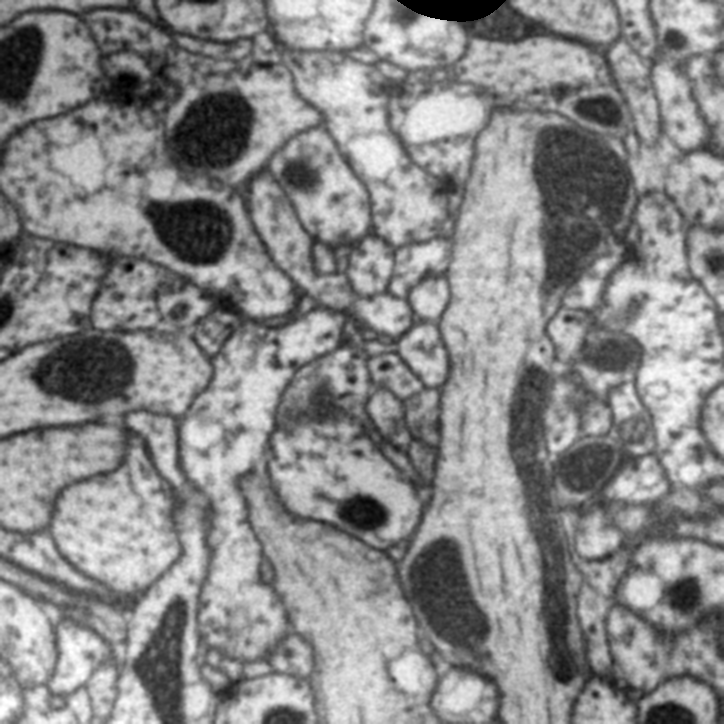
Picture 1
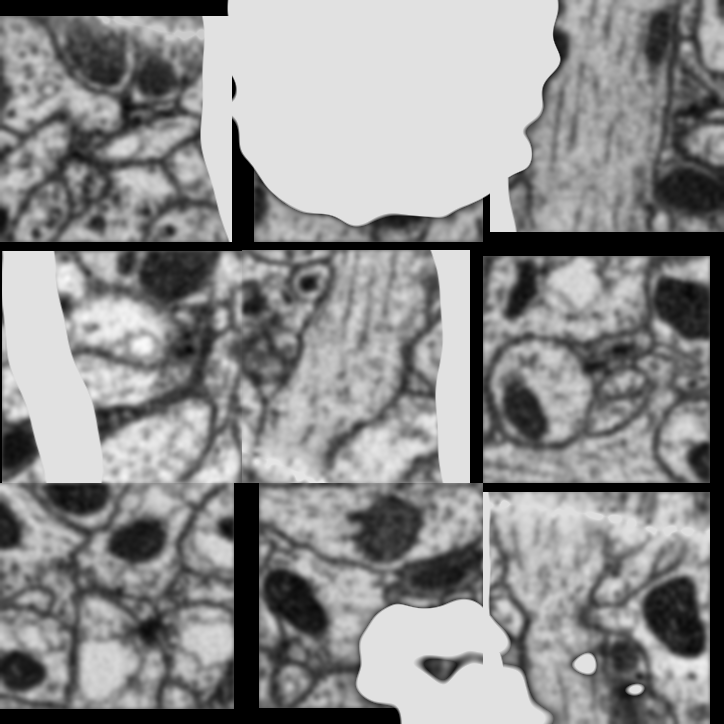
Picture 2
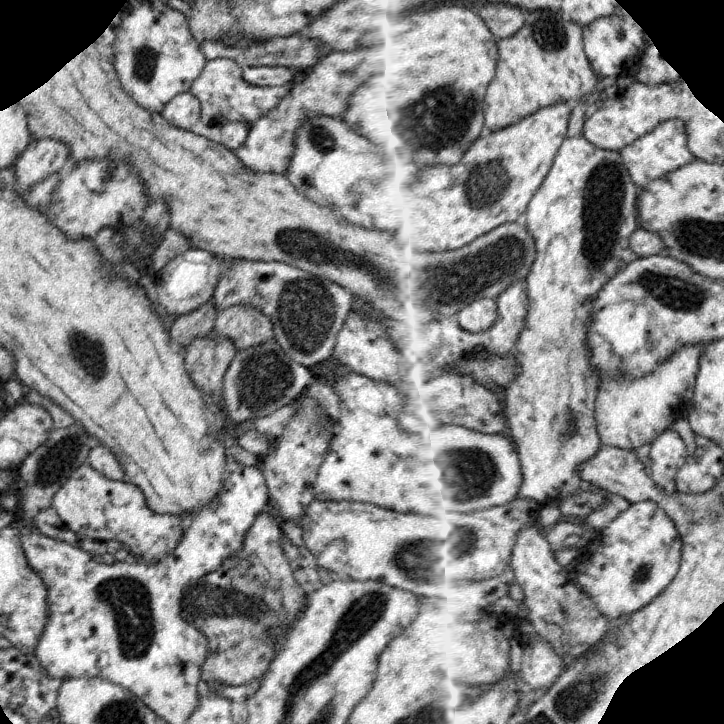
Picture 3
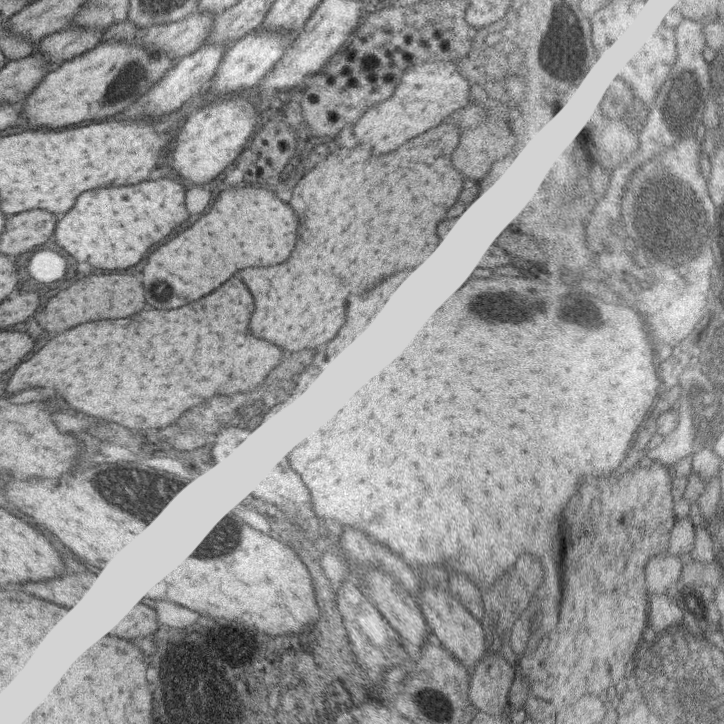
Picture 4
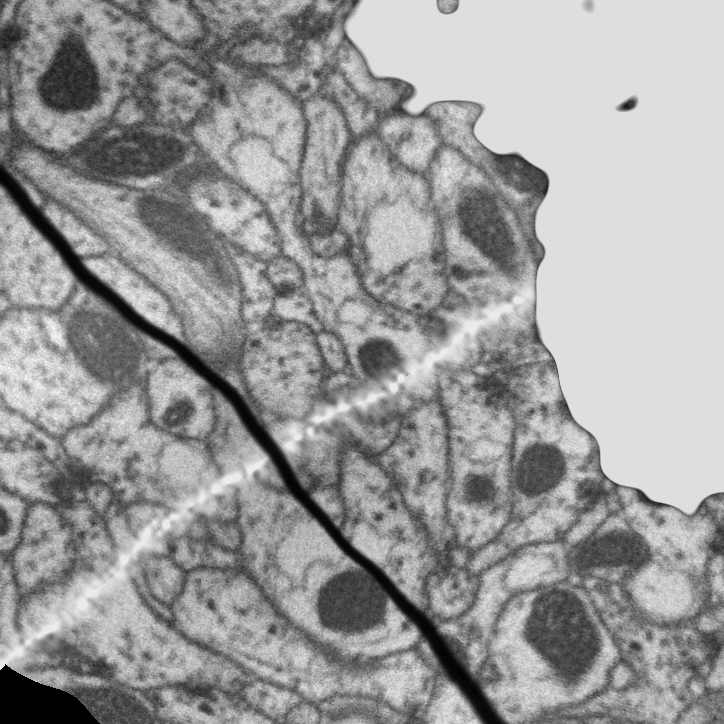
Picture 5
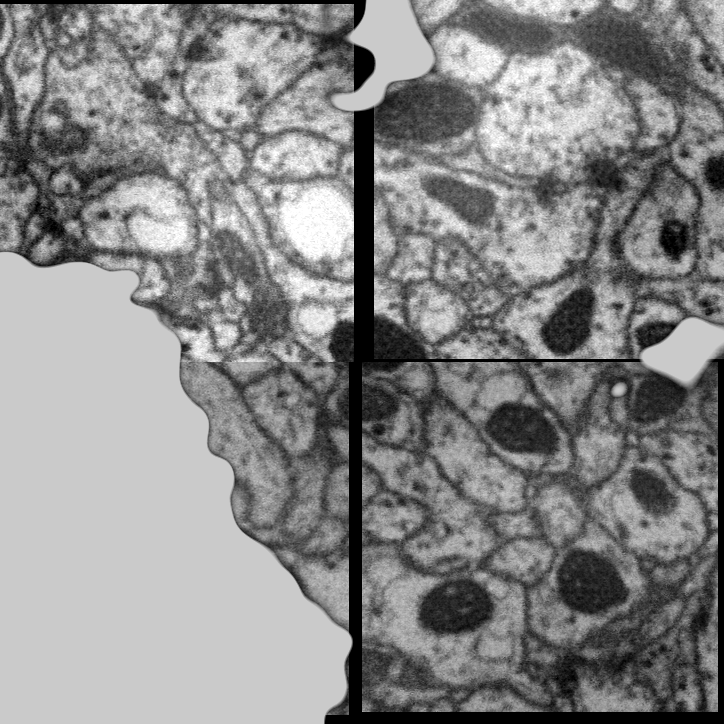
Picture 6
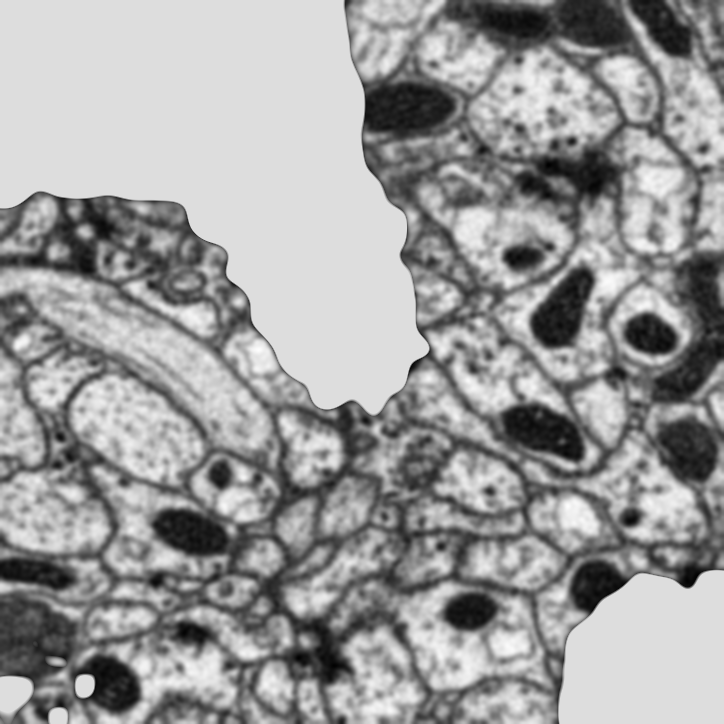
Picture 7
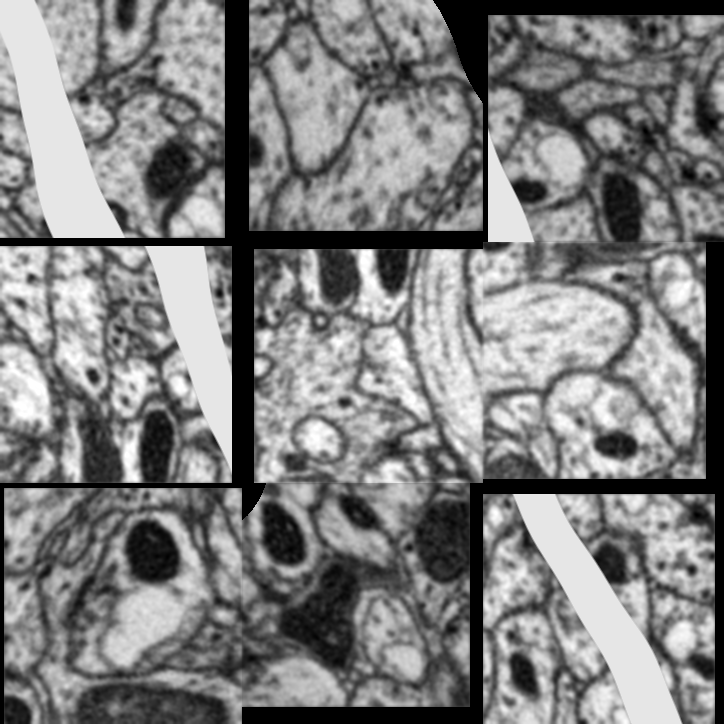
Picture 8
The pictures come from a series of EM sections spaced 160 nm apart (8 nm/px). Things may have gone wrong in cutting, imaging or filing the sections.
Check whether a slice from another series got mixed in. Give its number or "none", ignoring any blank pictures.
4

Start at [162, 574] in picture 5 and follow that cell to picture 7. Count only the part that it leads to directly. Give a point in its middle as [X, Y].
[275, 683]

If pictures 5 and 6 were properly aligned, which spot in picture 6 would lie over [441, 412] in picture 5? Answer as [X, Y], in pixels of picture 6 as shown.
[438, 376]

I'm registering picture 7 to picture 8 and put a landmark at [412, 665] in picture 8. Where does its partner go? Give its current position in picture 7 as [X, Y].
[608, 324]

